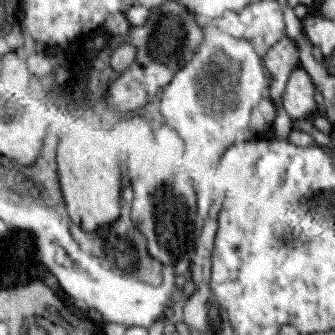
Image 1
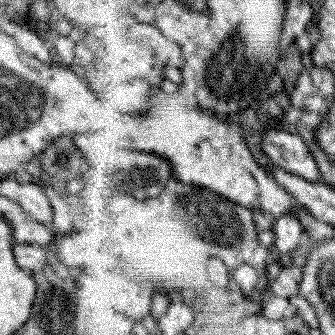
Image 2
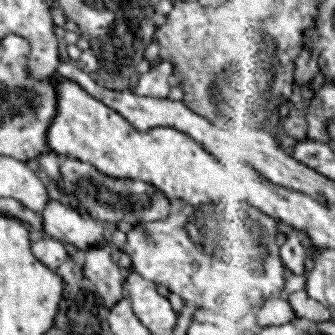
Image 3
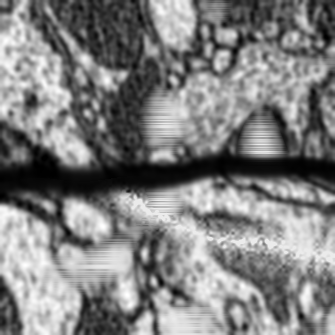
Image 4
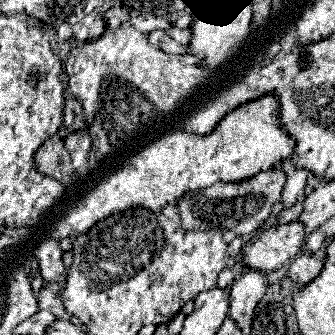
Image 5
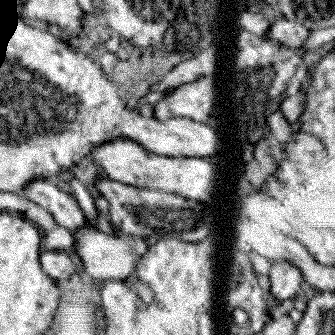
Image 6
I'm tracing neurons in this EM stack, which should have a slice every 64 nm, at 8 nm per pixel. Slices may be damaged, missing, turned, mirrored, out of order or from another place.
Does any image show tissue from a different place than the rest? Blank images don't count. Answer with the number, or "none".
1

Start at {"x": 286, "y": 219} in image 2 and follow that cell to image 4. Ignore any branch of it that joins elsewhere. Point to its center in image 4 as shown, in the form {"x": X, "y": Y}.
{"x": 309, "y": 297}

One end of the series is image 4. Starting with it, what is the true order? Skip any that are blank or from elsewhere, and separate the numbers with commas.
4, 3, 5, 6, 2

